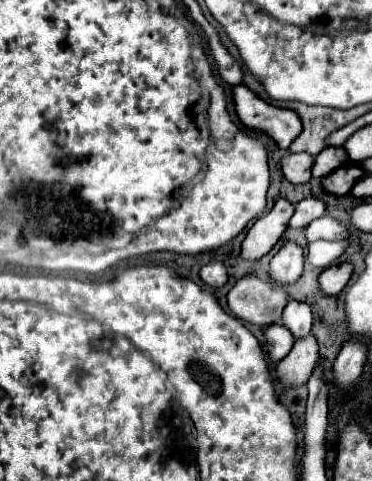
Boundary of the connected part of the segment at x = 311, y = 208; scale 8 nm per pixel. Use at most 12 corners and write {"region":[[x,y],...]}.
{"region":[[315,197],[297,203],[289,227],[307,227],[323,217],[325,203]]}

